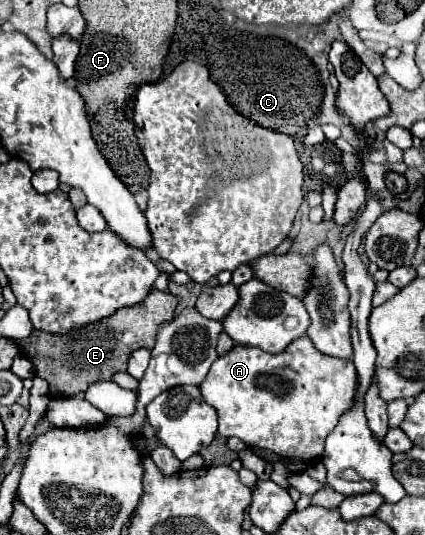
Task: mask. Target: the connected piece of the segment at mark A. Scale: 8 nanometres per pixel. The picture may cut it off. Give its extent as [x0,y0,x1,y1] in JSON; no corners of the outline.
[200,337,358,463]

